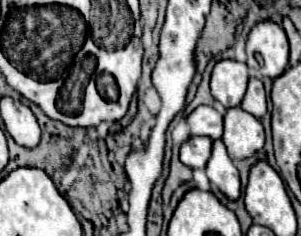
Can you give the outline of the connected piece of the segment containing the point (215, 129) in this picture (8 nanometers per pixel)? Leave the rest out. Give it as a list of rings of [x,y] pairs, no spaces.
[[[198,106],[194,112],[186,116],[190,134],[220,138],[222,136],[222,114],[212,106]]]

